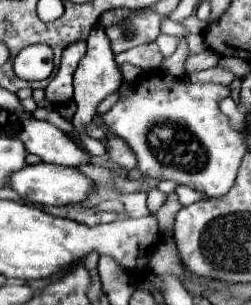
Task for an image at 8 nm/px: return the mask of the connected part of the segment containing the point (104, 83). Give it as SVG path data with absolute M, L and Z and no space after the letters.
M97 25L93 29L93 35L89 35L87 39L87 55L85 59L81 59L77 71L75 71L75 79L73 79L73 87L75 87L75 103L77 103L77 113L73 117L73 127L79 133L79 145L85 151L103 151L105 153L105 145L93 137L89 137L85 133L85 127L93 121L93 117L97 115L95 107L99 101L103 101L109 93L115 93L121 87L121 71L115 63L115 55L113 51L109 51L109 39L105 39L105 31L101 29L101 25Z

